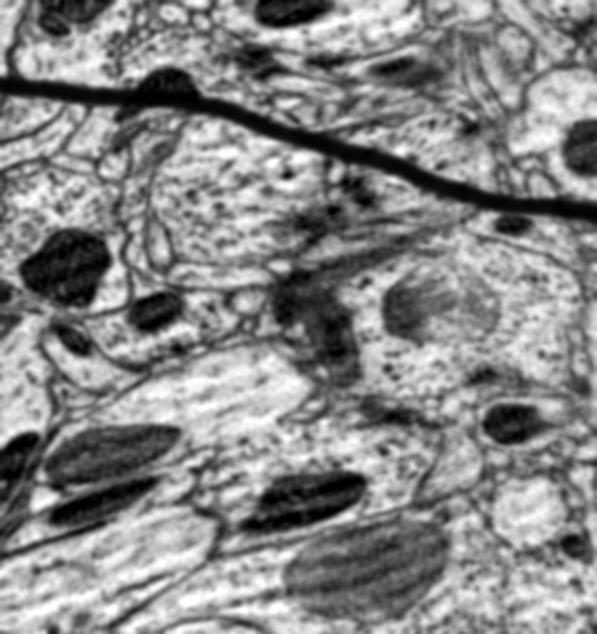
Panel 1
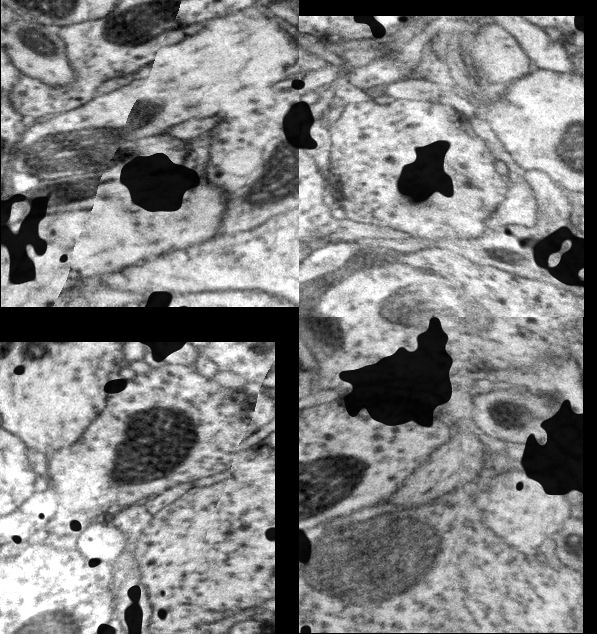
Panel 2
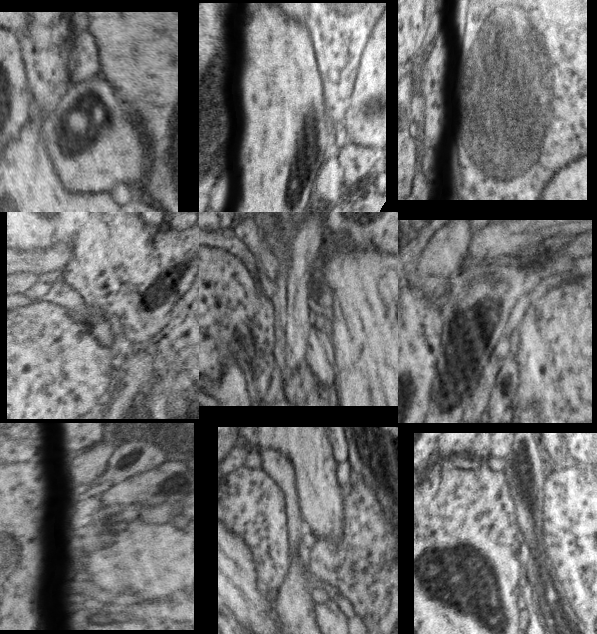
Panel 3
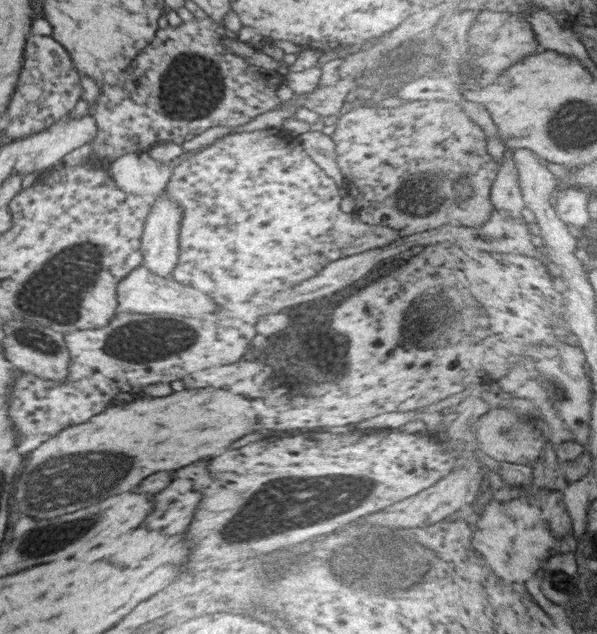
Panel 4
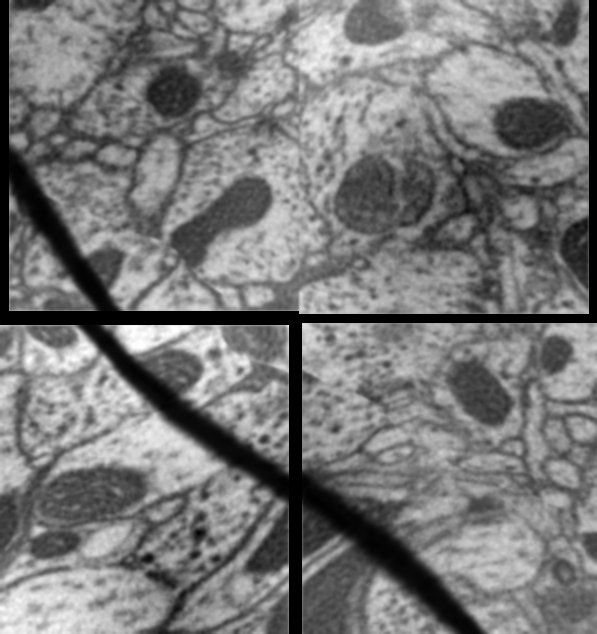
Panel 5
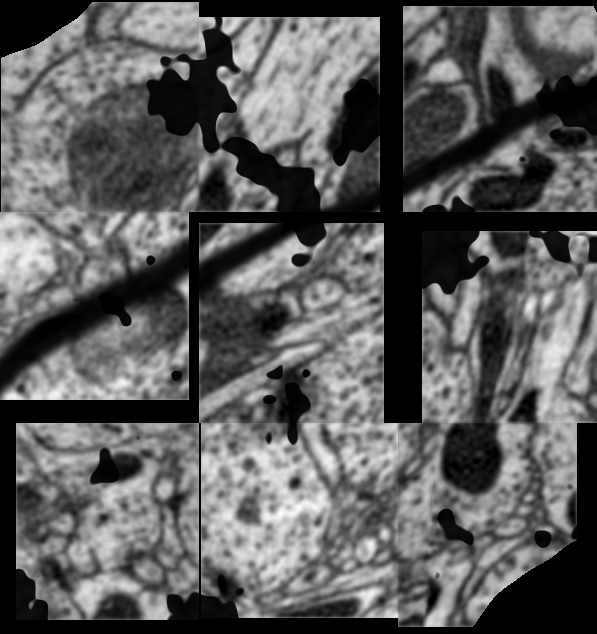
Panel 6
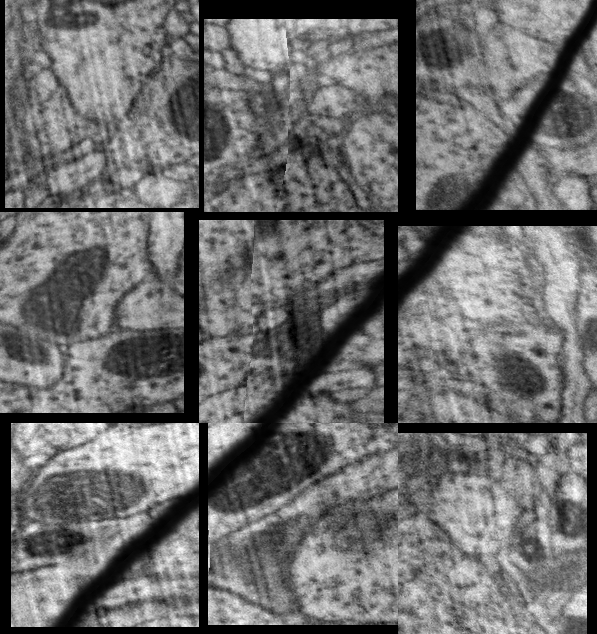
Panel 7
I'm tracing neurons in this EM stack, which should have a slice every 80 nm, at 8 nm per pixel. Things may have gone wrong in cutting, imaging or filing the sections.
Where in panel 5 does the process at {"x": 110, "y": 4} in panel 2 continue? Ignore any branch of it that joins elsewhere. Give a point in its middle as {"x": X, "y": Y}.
{"x": 90, "y": 252}

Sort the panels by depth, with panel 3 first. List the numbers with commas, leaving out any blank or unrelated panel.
3, 6, 1, 2, 4, 7, 5

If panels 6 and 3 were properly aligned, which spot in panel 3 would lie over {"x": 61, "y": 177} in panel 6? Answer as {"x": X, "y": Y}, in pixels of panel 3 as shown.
{"x": 537, "y": 15}

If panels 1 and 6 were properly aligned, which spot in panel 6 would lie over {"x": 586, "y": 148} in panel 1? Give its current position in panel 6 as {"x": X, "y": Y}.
{"x": 128, "y": 614}

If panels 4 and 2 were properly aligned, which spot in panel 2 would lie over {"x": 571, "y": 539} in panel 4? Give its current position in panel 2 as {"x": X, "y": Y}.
{"x": 577, "y": 502}

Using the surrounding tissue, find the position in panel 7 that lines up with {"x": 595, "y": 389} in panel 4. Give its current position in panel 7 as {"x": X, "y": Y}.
{"x": 573, "y": 378}

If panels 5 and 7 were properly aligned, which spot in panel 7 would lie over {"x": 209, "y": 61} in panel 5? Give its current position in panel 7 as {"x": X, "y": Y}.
{"x": 226, "y": 97}

